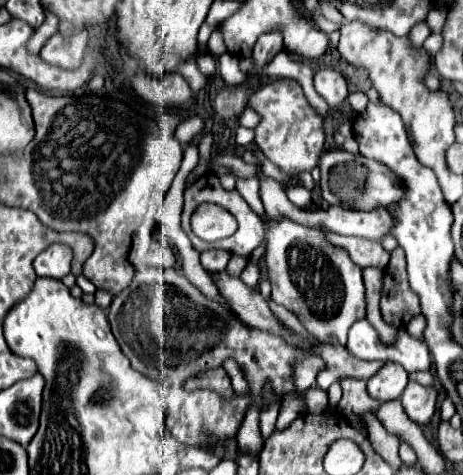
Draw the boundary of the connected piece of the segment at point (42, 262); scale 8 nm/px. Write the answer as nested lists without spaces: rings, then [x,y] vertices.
[[[52,243],[44,249],[44,253],[38,253],[38,257],[34,259],[34,271],[38,277],[62,279],[70,273],[70,261],[72,249],[64,243]]]

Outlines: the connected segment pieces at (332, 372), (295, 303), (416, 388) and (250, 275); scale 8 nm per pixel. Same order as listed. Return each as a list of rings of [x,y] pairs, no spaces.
[[[324,343],[320,347],[314,347],[314,353],[308,355],[318,355],[320,359],[326,361],[326,369],[320,371],[316,377],[316,383],[320,389],[328,389],[338,377],[354,377],[354,379],[370,379],[380,367],[382,361],[360,361],[352,357],[346,349],[340,349],[338,345]]]
[[[270,219],[264,239],[264,265],[272,283],[272,299],[292,311],[320,341],[336,339],[338,345],[346,347],[348,329],[354,321],[366,317],[362,269],[350,259],[346,249],[328,243],[318,229],[304,227],[288,219]]]
[[[410,381],[400,399],[408,417],[420,425],[430,423],[438,411],[438,389],[434,385],[420,385]]]
[[[248,263],[246,269],[242,271],[240,279],[242,279],[248,287],[258,287],[258,283],[260,283],[260,265],[258,265],[258,263]]]

